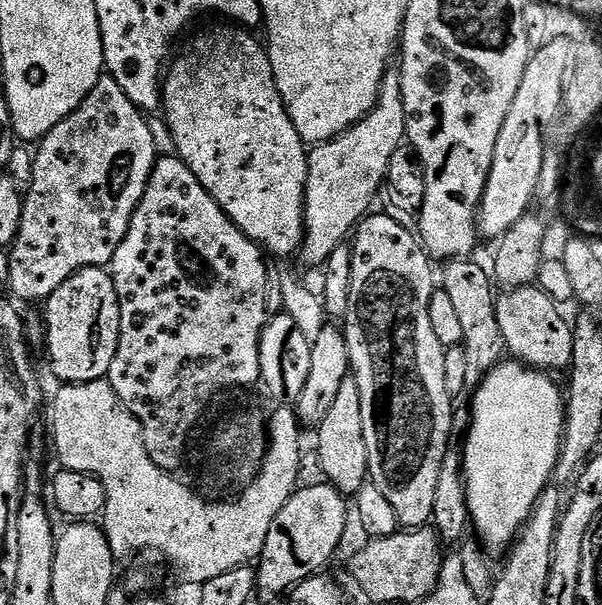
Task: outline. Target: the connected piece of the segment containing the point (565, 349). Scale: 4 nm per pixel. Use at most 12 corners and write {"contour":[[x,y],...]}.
{"contour":[[538,286],[496,302],[505,349],[537,370],[567,369],[572,324]]}

